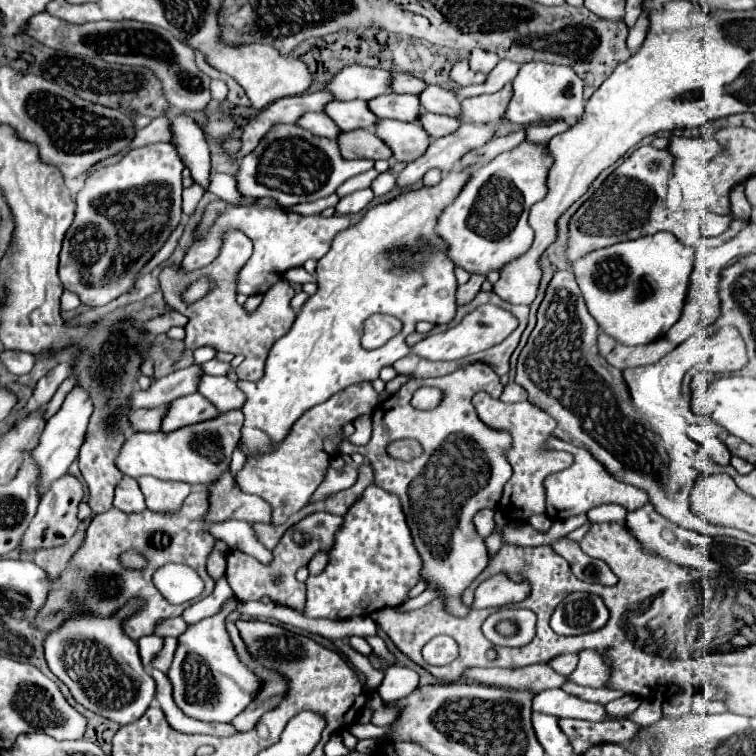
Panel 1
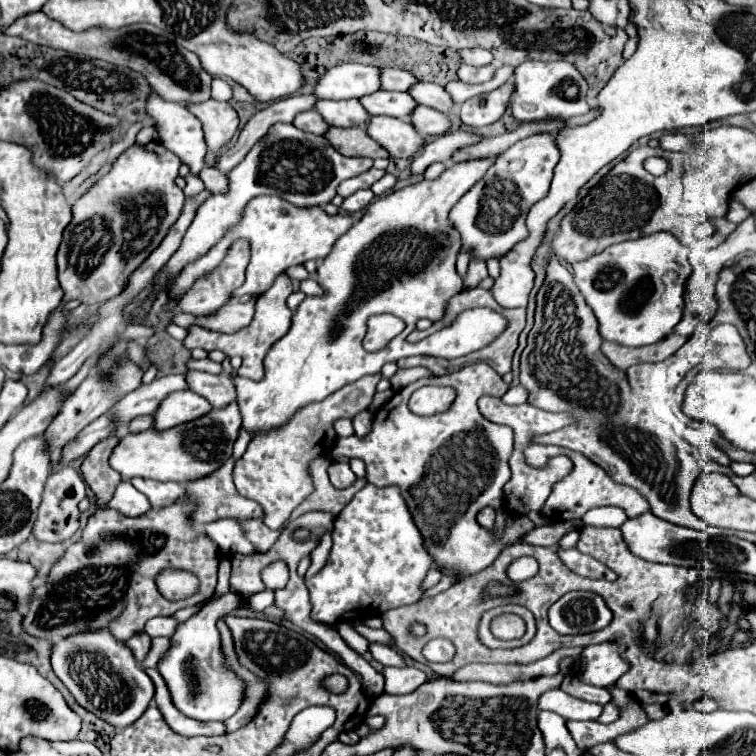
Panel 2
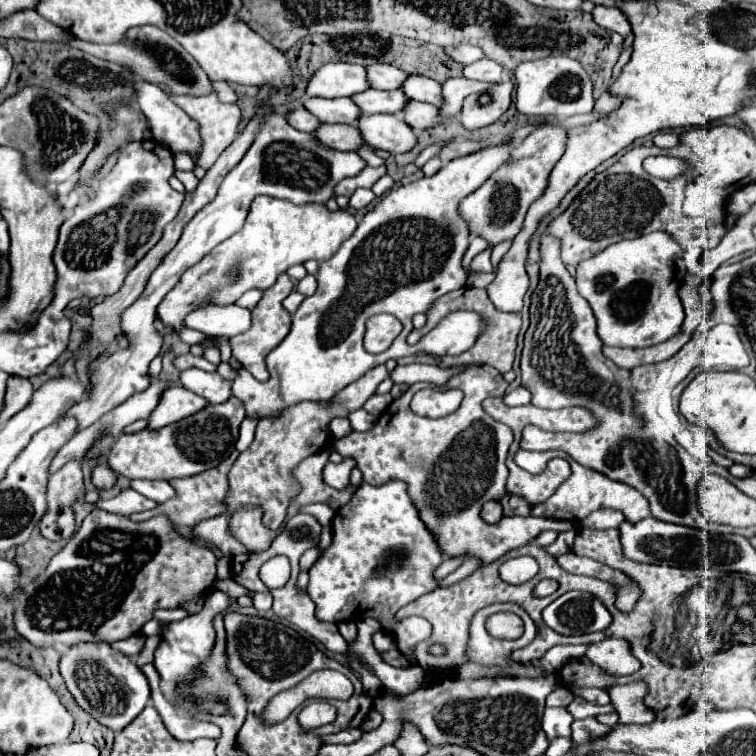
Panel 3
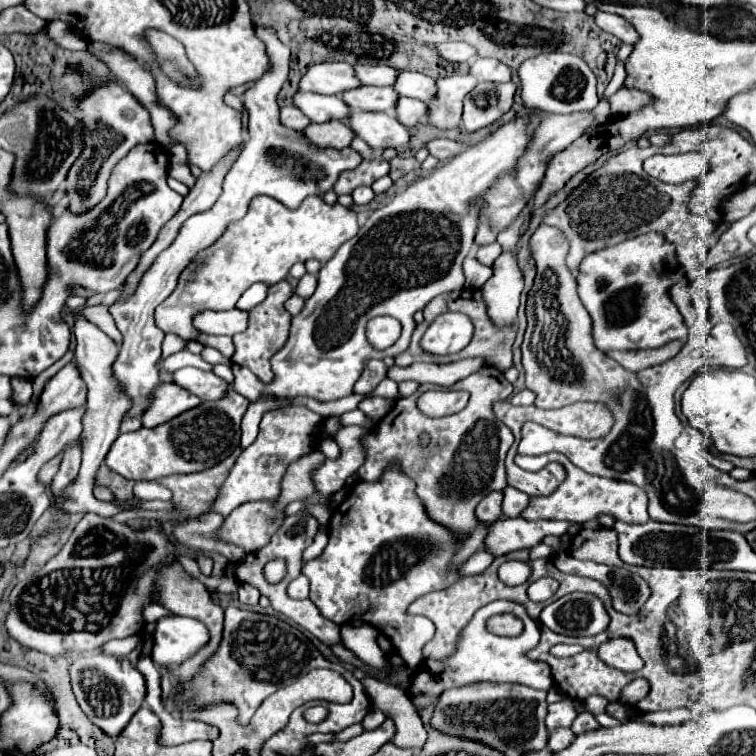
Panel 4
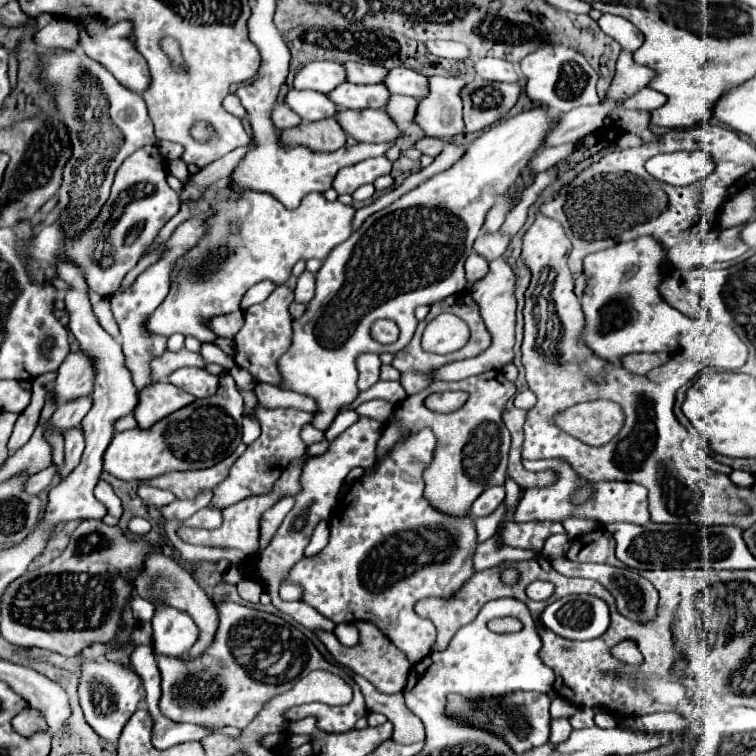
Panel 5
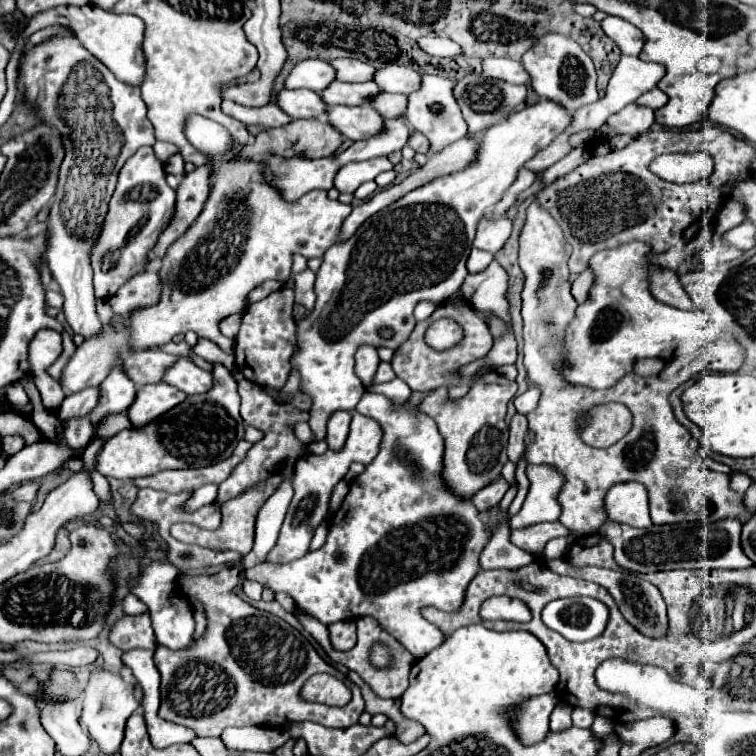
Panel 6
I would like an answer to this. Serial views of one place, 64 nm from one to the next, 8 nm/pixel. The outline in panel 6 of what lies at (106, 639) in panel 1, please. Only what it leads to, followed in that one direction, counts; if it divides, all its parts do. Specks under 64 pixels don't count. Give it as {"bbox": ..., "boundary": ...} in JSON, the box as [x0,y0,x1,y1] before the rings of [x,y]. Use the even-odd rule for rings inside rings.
{"bbox":[80,670,140,754],"boundary":[[[92,670],[88,686],[84,690],[84,708],[80,716],[80,724],[94,738],[96,746],[102,754],[116,754],[124,740],[124,726],[130,714],[140,706],[132,694],[132,684],[126,684],[118,674],[108,670]]]}

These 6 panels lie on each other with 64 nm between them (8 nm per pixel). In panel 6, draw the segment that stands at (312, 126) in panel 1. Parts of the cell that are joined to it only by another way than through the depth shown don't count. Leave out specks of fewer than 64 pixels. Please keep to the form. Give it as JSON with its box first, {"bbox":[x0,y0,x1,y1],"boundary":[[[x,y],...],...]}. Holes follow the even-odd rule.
{"bbox":[222,102,292,128],"boundary":[[[222,102],[222,112],[240,120],[242,124],[246,126],[264,126],[264,128],[270,128],[270,126],[284,126],[288,124],[292,118],[286,116],[284,112],[280,112],[280,108],[276,108],[274,102],[262,106],[262,108],[248,108],[248,106],[240,106],[236,102]]]}

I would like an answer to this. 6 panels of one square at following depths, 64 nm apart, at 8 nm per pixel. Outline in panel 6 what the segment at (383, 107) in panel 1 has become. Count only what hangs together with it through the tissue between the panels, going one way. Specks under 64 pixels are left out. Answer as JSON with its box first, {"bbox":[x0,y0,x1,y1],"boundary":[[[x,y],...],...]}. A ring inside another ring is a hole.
{"bbox":[320,80,380,106],"boundary":[[[334,80],[328,88],[324,88],[320,92],[322,100],[328,106],[334,104],[346,104],[346,106],[360,106],[364,102],[368,102],[372,96],[376,96],[376,92],[380,92],[376,88],[374,82],[356,82],[356,84],[348,84],[348,82],[338,82]]]}

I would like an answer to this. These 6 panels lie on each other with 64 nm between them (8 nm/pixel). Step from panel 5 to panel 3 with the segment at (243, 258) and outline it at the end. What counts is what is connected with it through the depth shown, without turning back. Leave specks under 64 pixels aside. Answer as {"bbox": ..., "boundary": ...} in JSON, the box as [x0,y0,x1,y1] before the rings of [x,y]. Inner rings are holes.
{"bbox":[158,196,356,332],"boundary":[[[260,196],[252,202],[242,230],[220,242],[206,258],[192,266],[178,286],[160,302],[158,320],[174,332],[180,332],[184,328],[184,318],[204,304],[230,306],[250,288],[270,288],[276,278],[294,264],[332,258],[340,244],[354,234],[356,226],[354,214],[346,210],[330,212],[324,204],[308,202],[294,206],[270,196]]]}

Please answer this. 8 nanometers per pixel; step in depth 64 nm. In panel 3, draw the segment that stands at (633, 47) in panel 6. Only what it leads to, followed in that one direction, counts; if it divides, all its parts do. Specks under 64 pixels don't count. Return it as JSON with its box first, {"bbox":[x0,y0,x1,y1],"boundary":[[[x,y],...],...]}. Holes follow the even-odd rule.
{"bbox":[592,6,632,38],"boundary":[[[596,6],[594,12],[592,12],[594,20],[598,26],[610,30],[610,32],[616,32],[624,38],[628,38],[632,34],[632,28],[626,20],[626,16],[618,10],[618,8],[604,8],[604,6]]]}

